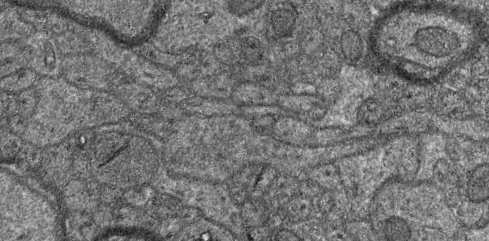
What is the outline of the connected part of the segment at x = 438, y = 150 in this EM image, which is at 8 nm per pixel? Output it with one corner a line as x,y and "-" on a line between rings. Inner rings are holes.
427,131
418,135
419,167
412,183
429,182
436,163
447,159
448,136
439,131

